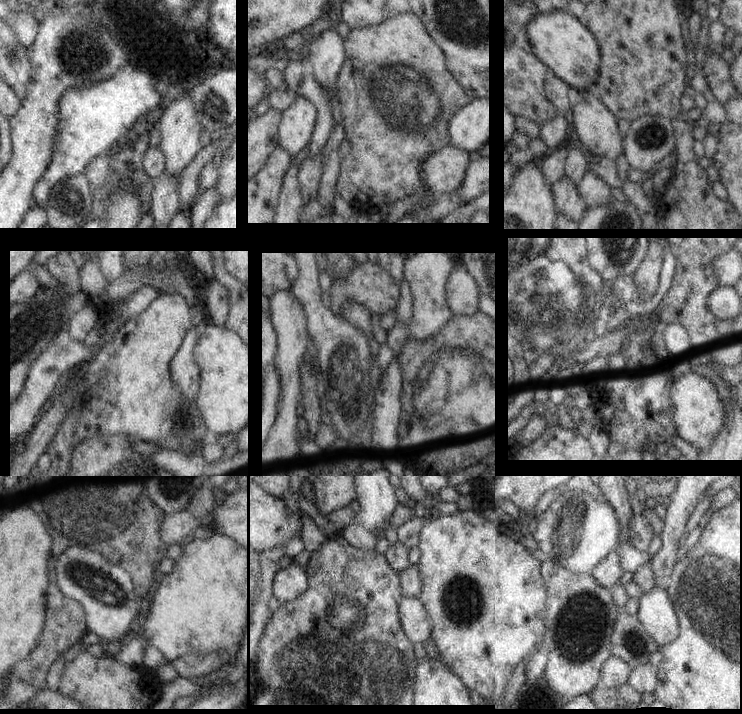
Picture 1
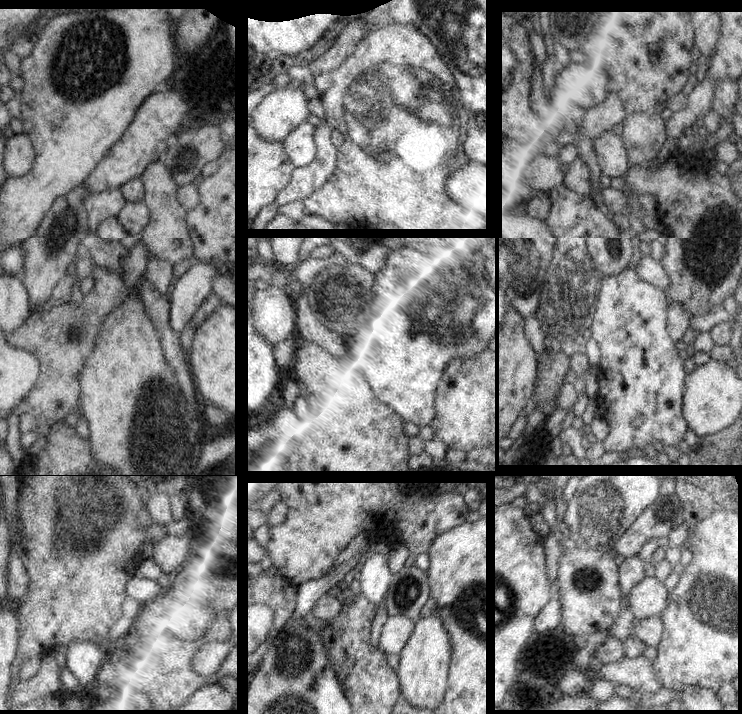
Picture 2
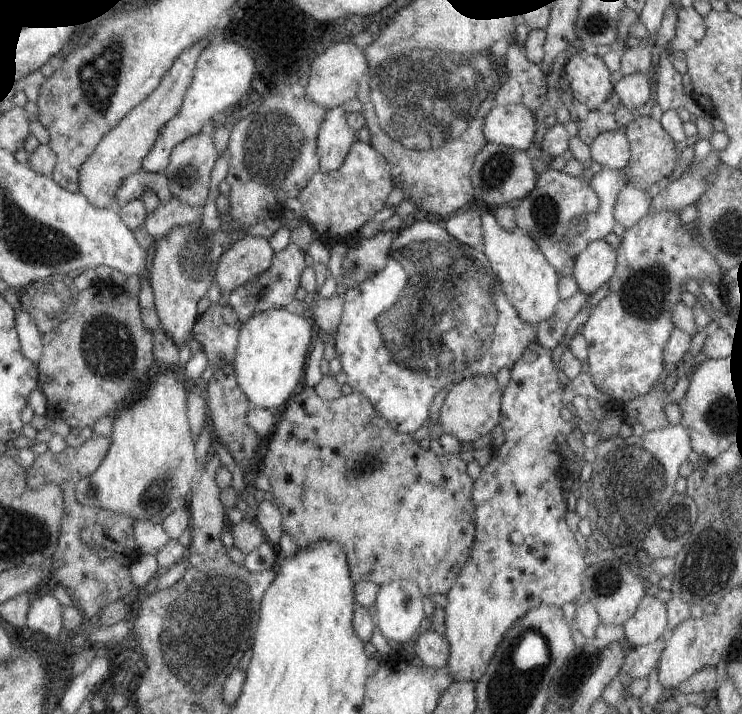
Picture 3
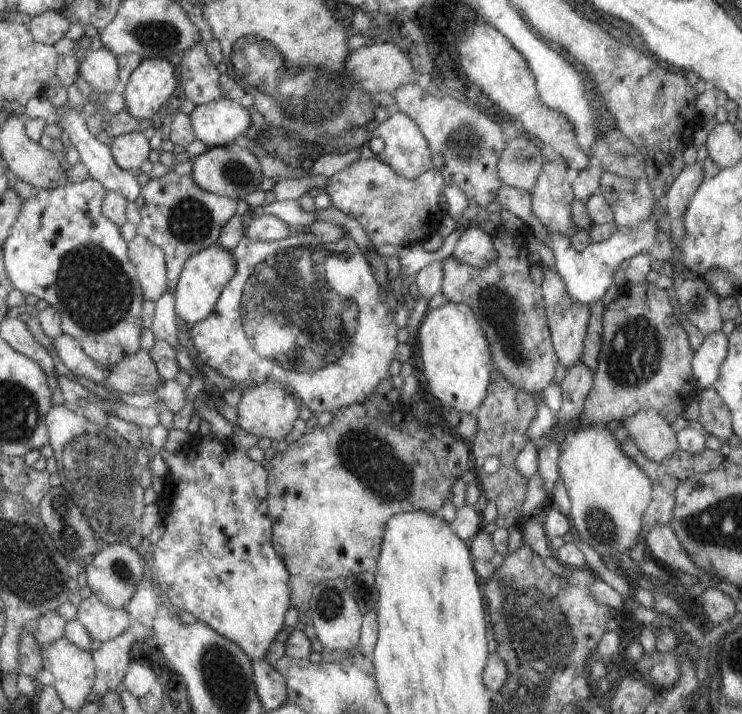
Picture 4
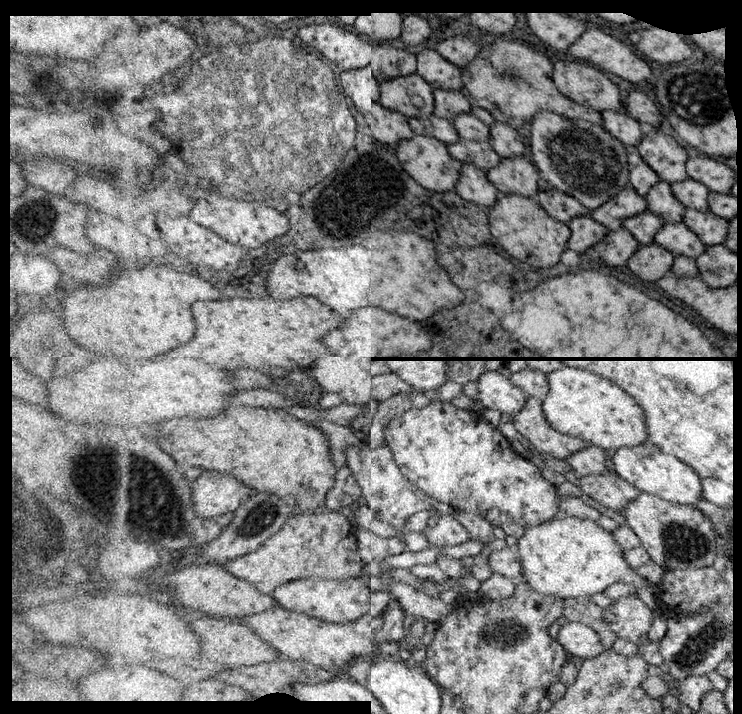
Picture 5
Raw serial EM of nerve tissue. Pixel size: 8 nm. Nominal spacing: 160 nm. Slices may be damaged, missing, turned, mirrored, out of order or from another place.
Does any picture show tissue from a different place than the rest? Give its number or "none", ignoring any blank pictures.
5

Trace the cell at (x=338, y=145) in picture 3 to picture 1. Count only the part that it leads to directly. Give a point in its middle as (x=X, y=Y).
(x=299, y=125)

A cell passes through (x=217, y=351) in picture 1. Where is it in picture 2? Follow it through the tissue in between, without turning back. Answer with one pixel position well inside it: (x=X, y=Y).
(x=228, y=369)

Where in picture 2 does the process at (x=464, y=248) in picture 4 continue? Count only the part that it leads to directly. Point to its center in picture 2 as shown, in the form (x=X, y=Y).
(x=192, y=289)

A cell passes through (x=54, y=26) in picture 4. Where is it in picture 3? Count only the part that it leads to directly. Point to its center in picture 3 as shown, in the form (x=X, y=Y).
(x=689, y=26)

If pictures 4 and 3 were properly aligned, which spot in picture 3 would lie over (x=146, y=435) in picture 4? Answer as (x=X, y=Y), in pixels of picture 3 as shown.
(x=595, y=435)

